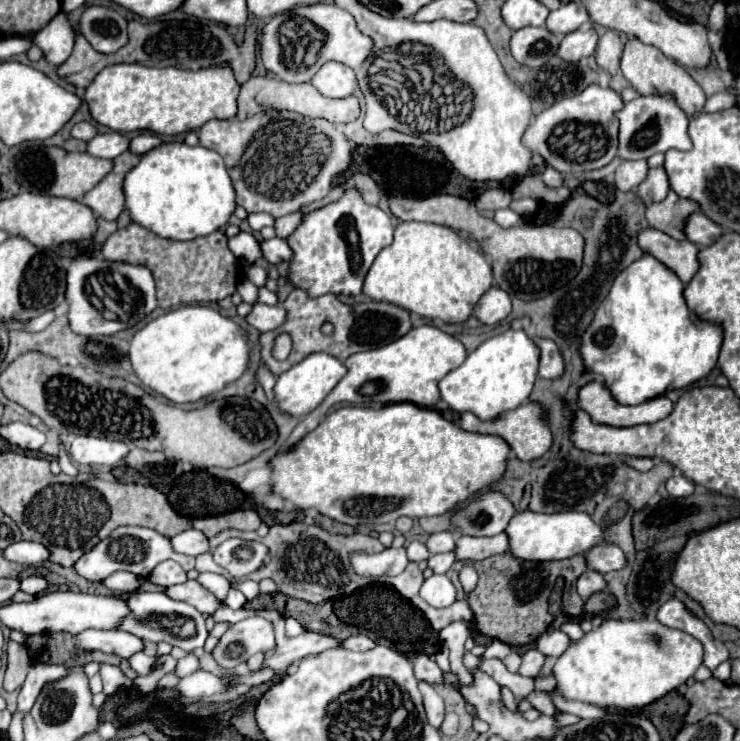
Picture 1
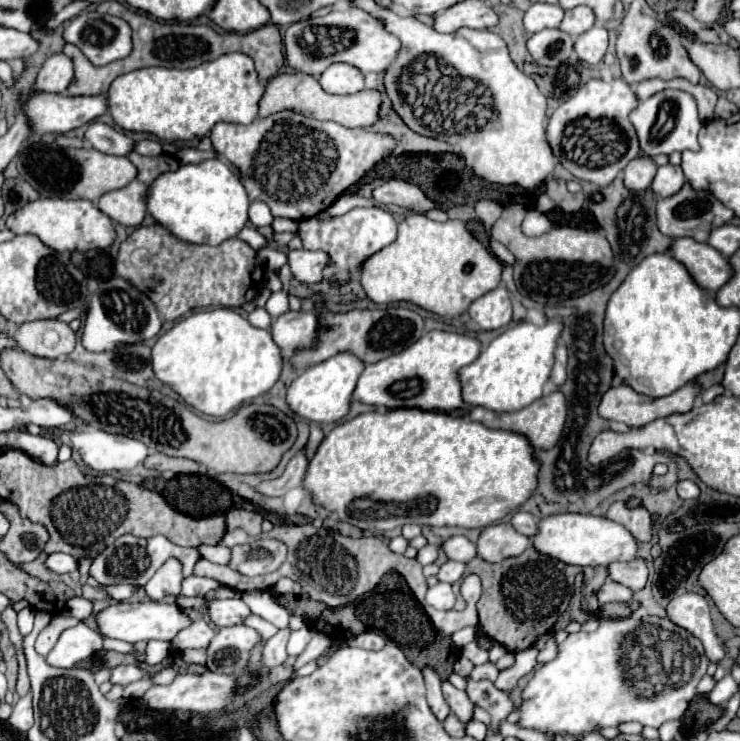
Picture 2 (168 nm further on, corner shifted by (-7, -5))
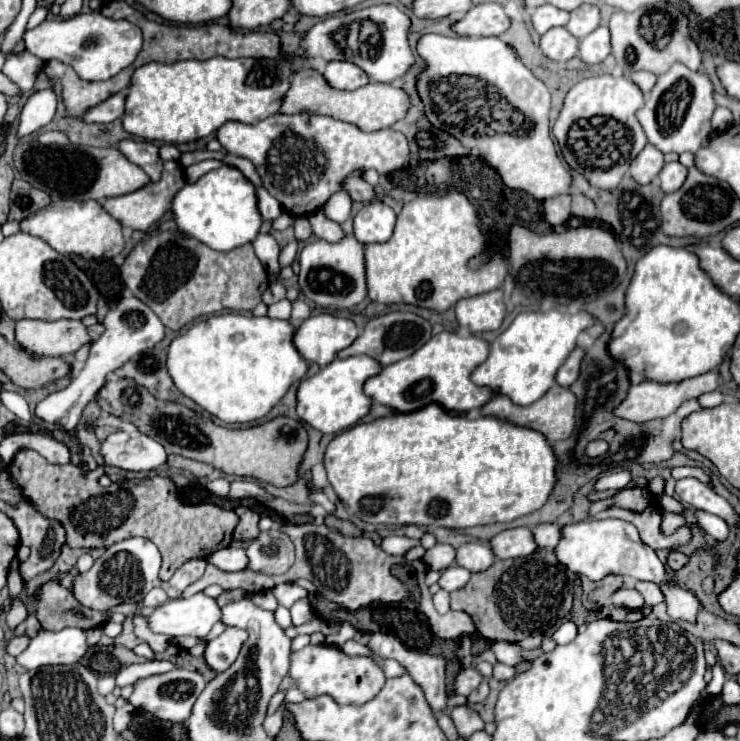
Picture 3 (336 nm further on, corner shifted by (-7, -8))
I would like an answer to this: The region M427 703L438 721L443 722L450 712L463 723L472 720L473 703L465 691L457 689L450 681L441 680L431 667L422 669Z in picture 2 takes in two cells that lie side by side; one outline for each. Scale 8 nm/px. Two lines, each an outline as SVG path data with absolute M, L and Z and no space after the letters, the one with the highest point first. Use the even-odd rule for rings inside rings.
M431 667L422 669L424 681L425 681L425 694L427 697L427 703L436 716L438 721L443 722L450 714L451 709L446 700L444 700L443 693L441 691L441 677L436 674L436 671Z
M441 680L441 691L446 704L449 705L451 712L454 712L458 719L463 723L472 720L473 703L465 691L457 689L447 680Z

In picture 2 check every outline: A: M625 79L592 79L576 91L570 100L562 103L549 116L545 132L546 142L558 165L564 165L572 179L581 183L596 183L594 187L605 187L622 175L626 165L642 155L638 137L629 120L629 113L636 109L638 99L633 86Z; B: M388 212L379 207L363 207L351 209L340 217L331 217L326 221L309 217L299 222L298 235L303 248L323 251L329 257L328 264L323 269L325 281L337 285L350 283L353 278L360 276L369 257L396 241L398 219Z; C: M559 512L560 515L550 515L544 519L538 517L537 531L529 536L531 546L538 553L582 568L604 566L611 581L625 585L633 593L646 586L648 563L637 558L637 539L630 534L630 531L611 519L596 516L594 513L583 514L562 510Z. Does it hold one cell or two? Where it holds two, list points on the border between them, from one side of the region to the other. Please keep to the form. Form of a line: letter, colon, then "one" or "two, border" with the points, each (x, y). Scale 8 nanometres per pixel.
A: one
B: one
C: two, border (636, 558), (613, 560), (607, 567)

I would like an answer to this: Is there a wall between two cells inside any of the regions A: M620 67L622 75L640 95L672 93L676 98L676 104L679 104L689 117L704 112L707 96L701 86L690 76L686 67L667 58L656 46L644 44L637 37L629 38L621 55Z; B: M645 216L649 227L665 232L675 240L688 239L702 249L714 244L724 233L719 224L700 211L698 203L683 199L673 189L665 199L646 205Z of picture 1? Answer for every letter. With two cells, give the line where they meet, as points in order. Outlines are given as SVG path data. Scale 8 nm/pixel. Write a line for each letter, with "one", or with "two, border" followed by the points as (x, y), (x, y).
A: one
B: two, border (699, 211), (695, 211), (685, 222), (684, 234), (687, 238)

